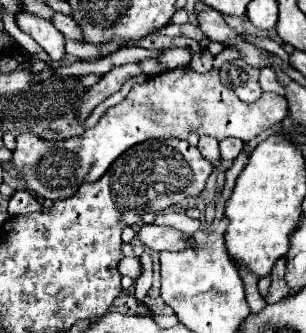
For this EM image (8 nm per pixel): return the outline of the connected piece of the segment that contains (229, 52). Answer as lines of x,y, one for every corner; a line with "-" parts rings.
224,47
224,51
220,55
216,55
214,59
214,67
218,69
222,63
230,61
230,59
238,59
240,57
240,51
236,51
236,47

